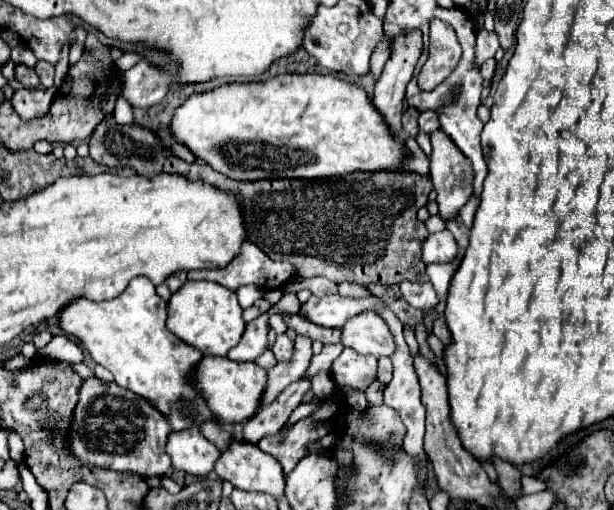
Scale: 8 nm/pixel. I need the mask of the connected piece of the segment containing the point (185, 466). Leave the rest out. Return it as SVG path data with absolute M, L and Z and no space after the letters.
M186 429L180 433L170 433L166 453L172 459L172 467L194 477L206 477L212 469L220 451L204 439L198 429Z

